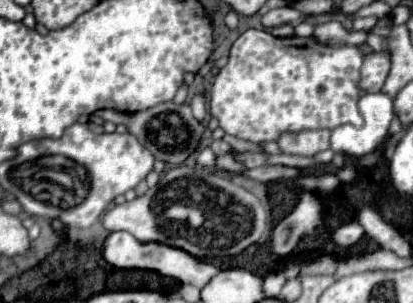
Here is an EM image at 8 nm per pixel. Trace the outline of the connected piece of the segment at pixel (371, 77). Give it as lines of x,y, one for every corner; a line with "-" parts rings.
369,53
363,57
359,89
365,93
377,93
377,85
383,85
391,69
389,53

